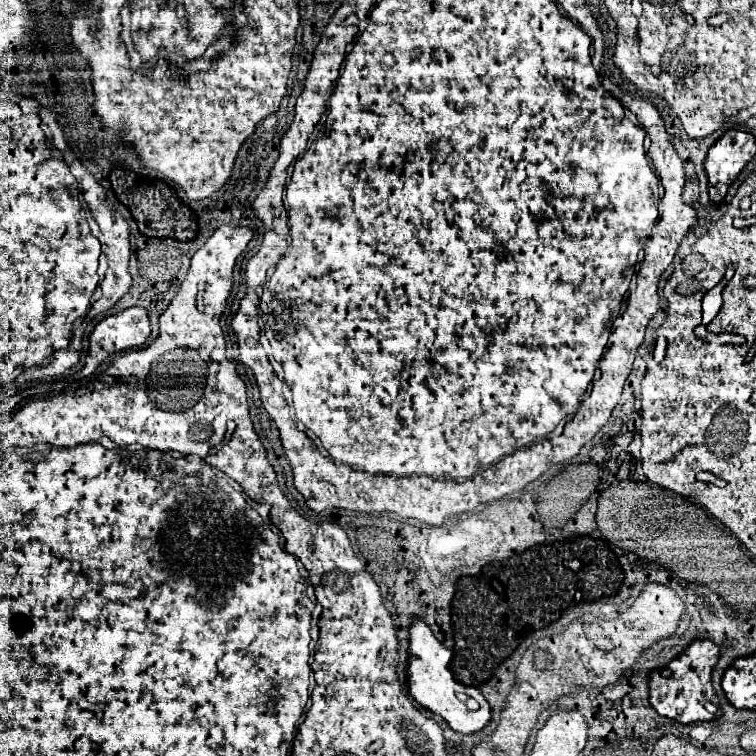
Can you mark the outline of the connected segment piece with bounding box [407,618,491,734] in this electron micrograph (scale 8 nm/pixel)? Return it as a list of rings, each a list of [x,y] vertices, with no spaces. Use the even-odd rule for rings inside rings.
[[[413,618],[409,624],[409,660],[407,660],[407,684],[409,694],[431,712],[443,716],[447,724],[461,734],[473,734],[479,732],[489,720],[489,702],[483,698],[479,688],[467,686],[459,680],[455,680],[453,672],[449,670],[451,662],[451,650],[443,646],[431,632],[431,628],[425,624],[423,618]]]

